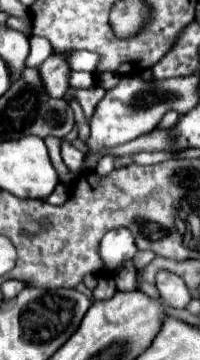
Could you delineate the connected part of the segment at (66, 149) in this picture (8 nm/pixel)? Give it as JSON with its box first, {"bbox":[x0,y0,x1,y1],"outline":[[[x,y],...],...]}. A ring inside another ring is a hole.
{"bbox":[62,140,84,174],"outline":[[[62,140],[62,158],[72,174],[80,172],[82,164],[84,164],[84,154],[80,150],[76,150],[74,146],[70,146],[70,142],[66,142],[66,140]]]}

